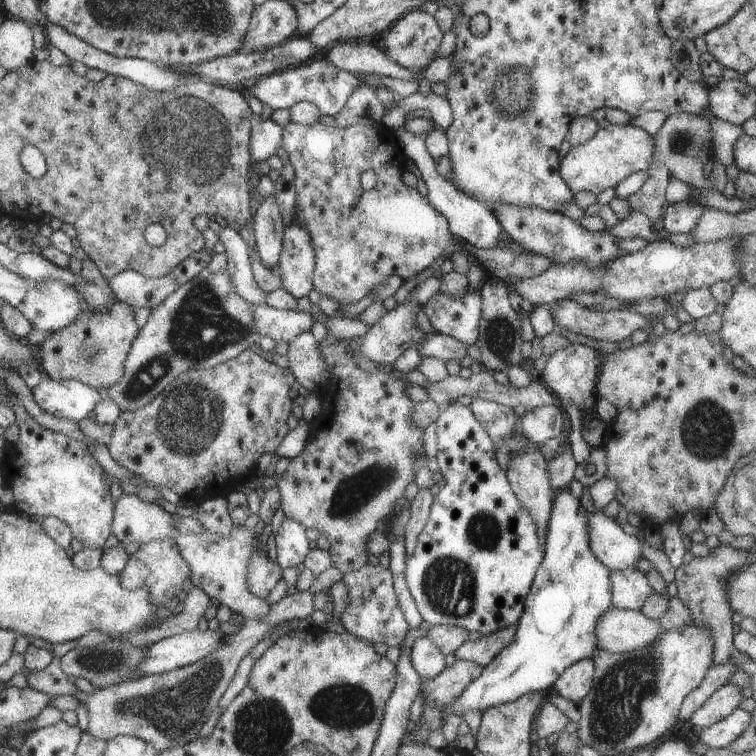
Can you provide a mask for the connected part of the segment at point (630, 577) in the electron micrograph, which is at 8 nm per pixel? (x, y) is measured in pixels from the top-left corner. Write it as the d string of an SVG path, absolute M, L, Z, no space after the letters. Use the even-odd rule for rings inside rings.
M634 568L611 571L611 583L614 587L614 607L617 609L640 611L654 591L647 574Z

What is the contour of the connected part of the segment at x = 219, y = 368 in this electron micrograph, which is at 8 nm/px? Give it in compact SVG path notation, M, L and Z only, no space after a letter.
M252 349L243 350L238 357L219 365L204 370L189 370L186 373L179 374L154 401L150 401L146 406L135 411L120 411L118 418L113 422L114 430L111 434L110 442L107 444L110 456L132 474L138 474L150 485L156 484L166 486L174 491L180 498L190 497L194 500L204 500L206 497L220 496L226 492L228 486L229 492L238 490L240 485L247 483L252 477L256 477L256 462L262 454L273 452L282 442L282 438L288 434L288 416L292 412L292 398L290 398L290 388L297 382L294 373L288 368L278 368L276 363L272 363L264 354L257 354Z

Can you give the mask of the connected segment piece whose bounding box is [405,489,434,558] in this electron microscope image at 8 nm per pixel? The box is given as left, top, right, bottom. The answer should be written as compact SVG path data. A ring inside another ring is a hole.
M430 489L419 490L411 502L411 515L405 528L406 558L411 557L414 552L416 541L428 520L433 502L434 497L430 493Z

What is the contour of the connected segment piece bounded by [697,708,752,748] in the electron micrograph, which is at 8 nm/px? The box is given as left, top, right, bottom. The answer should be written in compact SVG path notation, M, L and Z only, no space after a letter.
M738 708L720 722L697 731L697 735L700 742L709 748L726 747L744 734L750 724L750 718L751 712Z

